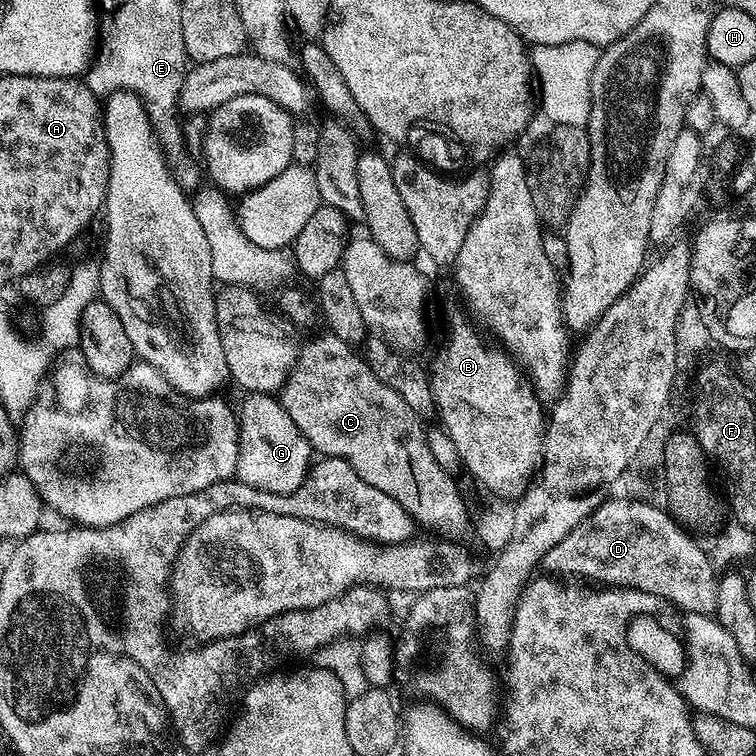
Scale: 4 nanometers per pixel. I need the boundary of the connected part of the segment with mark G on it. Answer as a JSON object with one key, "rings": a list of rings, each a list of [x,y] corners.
{"rings":[[[254,392],[243,397],[244,413],[238,416],[242,433],[238,445],[239,479],[251,488],[268,493],[293,494],[309,477],[314,464],[314,449],[308,439],[294,426],[294,418],[275,395]]]}

